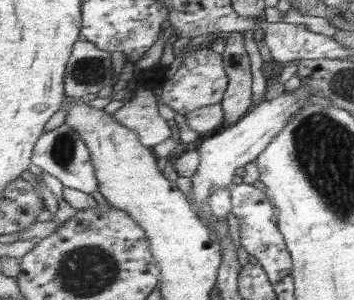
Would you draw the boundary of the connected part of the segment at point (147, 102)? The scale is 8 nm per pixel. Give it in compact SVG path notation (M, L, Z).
M140 83L133 86L134 97L112 115L119 124L138 131L143 146L153 147L173 136L169 122L157 110L157 98L152 88Z

